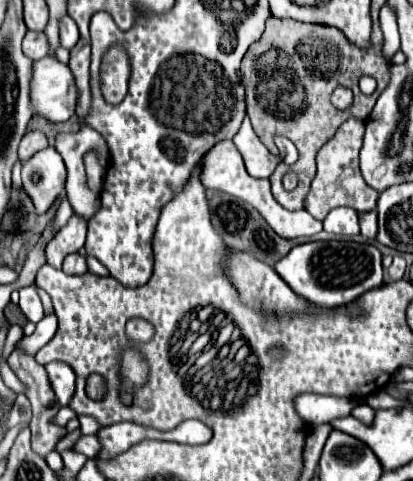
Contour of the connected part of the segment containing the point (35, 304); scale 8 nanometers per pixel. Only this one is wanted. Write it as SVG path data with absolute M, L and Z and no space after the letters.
M27 286L27 288L19 290L19 308L27 316L27 320L35 322L35 324L45 316L43 306L41 306L41 298L39 298L35 286Z

